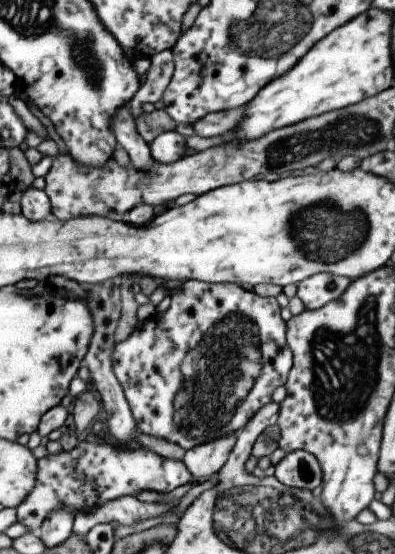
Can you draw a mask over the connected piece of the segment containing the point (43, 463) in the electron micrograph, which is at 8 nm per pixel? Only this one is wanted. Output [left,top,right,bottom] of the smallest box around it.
[16,439,194,533]

